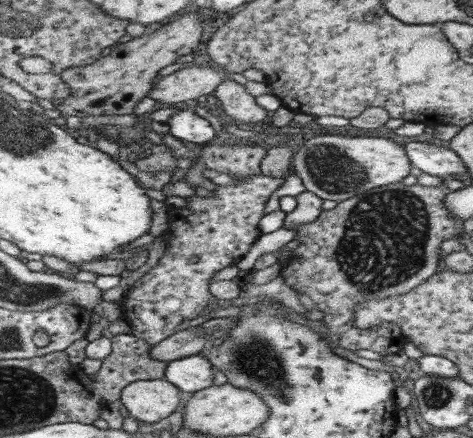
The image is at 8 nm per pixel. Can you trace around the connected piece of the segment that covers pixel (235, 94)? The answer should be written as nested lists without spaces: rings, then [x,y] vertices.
[[[223,81],[215,95],[221,101],[226,118],[235,122],[261,123],[269,117],[268,109],[261,107],[258,97],[237,81]]]

